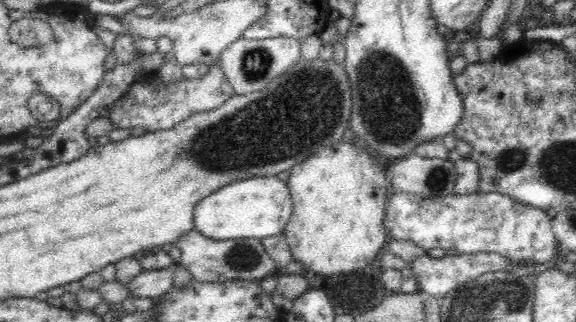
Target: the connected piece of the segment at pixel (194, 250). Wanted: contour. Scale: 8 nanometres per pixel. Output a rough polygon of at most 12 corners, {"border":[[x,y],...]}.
{"border":[[259,239],[172,243],[195,282],[259,281],[277,270]]}

